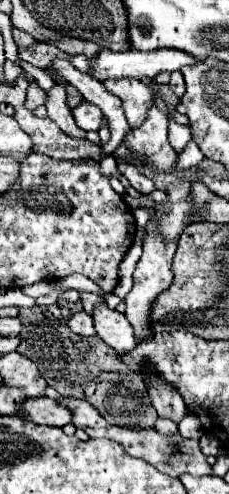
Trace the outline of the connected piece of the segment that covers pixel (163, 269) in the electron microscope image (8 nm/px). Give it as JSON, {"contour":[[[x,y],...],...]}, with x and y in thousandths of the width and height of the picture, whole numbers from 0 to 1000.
{"contour":[[[651,447],[651,451],[642,451],[642,472],[651,472],[651,480],[642,480],[633,492],[624,492],[624,516],[616,516],[616,524],[607,524],[607,532],[598,532],[590,553],[581,553],[581,585],[572,585],[563,597],[546,601],[546,613],[555,613],[546,638],[555,638],[563,654],[581,658],[590,678],[598,678],[607,686],[651,686],[651,682],[659,682],[659,662],[651,662],[651,654],[659,654],[659,650],[651,650],[659,613],[668,613],[668,605],[677,605],[694,593],[712,593],[712,589],[747,577],[747,569],[755,569],[747,528],[755,528],[773,492],[755,492],[755,488],[712,488],[712,480],[686,476],[677,460],[686,460],[677,447]]]}

